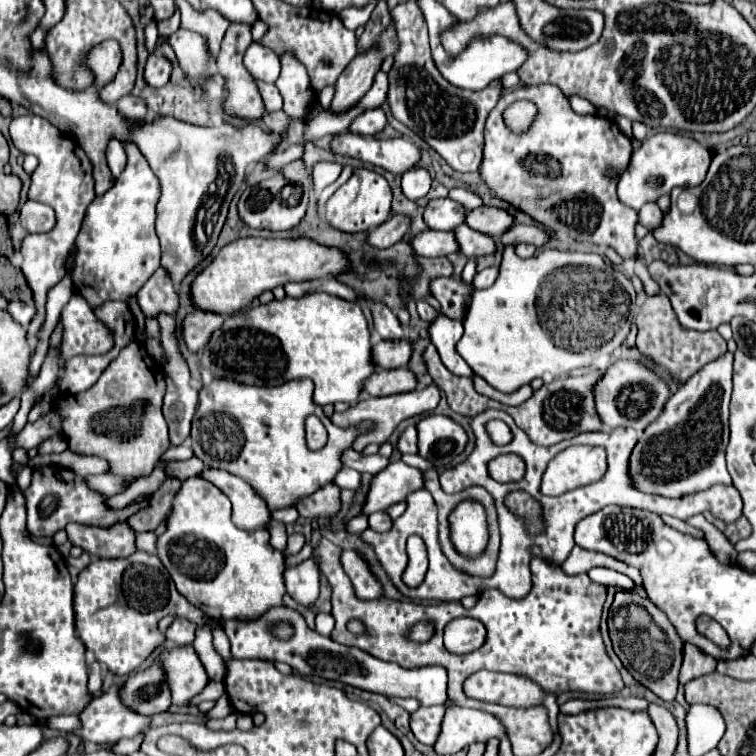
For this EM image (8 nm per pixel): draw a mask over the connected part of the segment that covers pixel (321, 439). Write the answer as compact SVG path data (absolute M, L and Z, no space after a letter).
M311 415L305 422L307 446L311 450L321 449L327 442L327 431L322 422L315 415Z

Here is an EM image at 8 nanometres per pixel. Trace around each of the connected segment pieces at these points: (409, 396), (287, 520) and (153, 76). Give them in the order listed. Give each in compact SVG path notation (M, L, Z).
M435 384L423 388L423 390L413 390L413 392L403 392L403 394L393 394L393 396L377 396L377 398L365 398L361 402L357 402L355 406L351 406L347 412L335 412L331 416L331 422L335 422L337 426L351 426L351 424L357 424L361 420L373 420L377 422L377 428L369 434L363 434L355 440L355 450L361 452L367 444L371 442L377 442L377 444L383 444L389 440L389 436L393 434L393 430L407 418L411 416L417 416L417 414L425 414L425 412L431 412L437 408L439 404L439 388Z
M281 508L281 510L275 510L273 514L273 520L277 520L277 522L283 522L285 526L289 526L289 524L293 524L297 518L299 518L299 512L297 512L297 508Z
M151 52L149 54L149 60L147 60L147 66L145 66L145 80L149 86L165 86L171 78L171 62L169 58L165 58L163 54L155 54Z

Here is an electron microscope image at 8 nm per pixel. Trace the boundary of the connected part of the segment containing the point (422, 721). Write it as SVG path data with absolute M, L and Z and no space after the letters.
M421 706L411 714L411 732L423 744L435 744L441 732L441 722L445 716L443 706Z

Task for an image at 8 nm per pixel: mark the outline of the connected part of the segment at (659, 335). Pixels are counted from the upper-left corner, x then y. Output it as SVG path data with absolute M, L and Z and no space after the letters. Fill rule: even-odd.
M655 294L645 300L637 314L637 328L639 328L637 348L641 350L641 354L651 356L655 364L669 370L671 376L677 378L679 382L685 382L689 376L699 372L709 360L715 360L727 350L727 342L721 338L717 330L699 332L681 328L681 324L677 324L677 316L671 308L671 302L665 294Z

